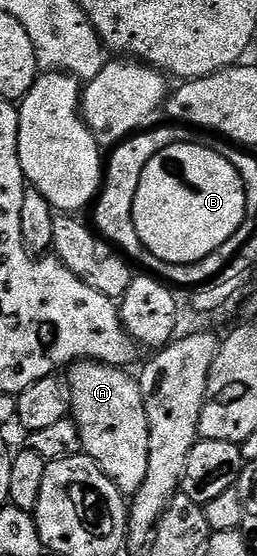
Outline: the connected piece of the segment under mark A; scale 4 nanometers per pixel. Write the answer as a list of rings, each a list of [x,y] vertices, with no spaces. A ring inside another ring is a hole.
[[[76,361],[71,364],[66,372],[65,387],[69,392],[69,415],[74,419],[75,426],[81,433],[83,450],[89,458],[97,464],[117,485],[117,489],[125,497],[135,495],[146,481],[149,473],[149,421],[145,413],[145,401],[143,390],[139,388],[138,382],[131,379],[126,370],[118,367],[106,367],[103,363],[90,361]]]

